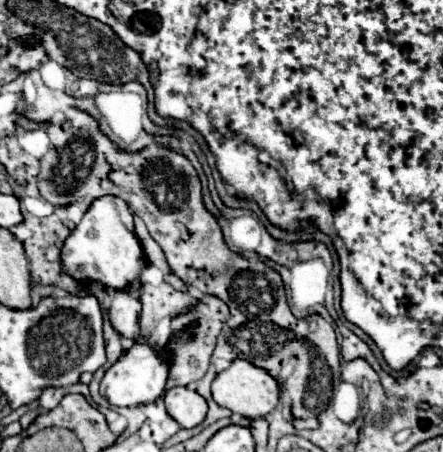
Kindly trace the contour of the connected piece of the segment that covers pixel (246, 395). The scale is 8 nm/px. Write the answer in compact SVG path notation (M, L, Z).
M234 360L226 370L222 370L212 382L212 398L218 406L228 408L230 412L242 414L250 420L262 418L272 412L278 404L278 382L266 374L266 370L256 368L246 360Z

